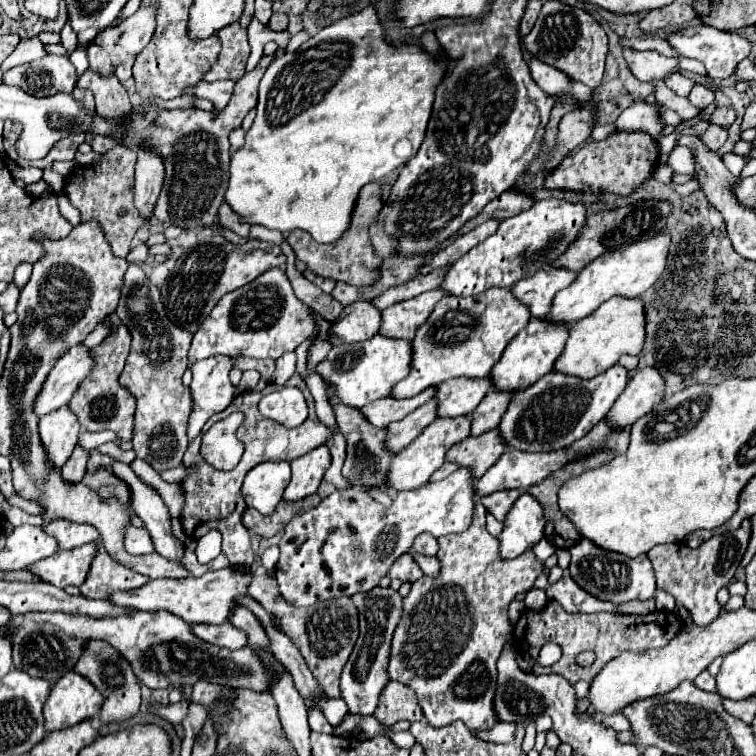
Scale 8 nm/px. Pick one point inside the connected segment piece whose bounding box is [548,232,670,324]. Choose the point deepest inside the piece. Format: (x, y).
(629, 272)

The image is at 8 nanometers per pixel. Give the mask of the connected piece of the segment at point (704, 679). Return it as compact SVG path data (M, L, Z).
M704 670L700 676L696 676L694 684L704 692L716 692L716 680L708 674L708 670Z

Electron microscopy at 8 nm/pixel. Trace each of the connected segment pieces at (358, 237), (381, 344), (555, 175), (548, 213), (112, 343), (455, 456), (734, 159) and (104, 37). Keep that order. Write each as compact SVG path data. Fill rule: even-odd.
M370 182L360 190L358 202L354 206L354 214L350 216L350 230L346 230L346 234L342 234L342 238L338 238L338 242L330 242L330 246L312 244L310 234L306 234L302 230L294 230L288 234L288 244L292 246L296 258L302 260L308 266L308 270L316 272L318 276L330 278L330 280L342 280L352 286L370 286L376 280L376 270L380 268L382 260L374 258L374 250L372 250L370 238L368 238L368 224L374 220L374 214L378 214L380 208L382 208L380 184Z
M376 334L374 338L364 340L364 342L356 342L356 344L344 344L344 342L334 344L328 358L318 366L318 372L326 382L330 382L334 386L334 392L328 394L328 400L332 404L344 402L348 406L362 408L382 396L388 396L390 390L394 388L394 384L398 384L402 378L406 378L406 374L410 374L410 342L398 340L398 338L382 338L382 334Z
M616 132L610 138L596 142L590 140L580 146L574 154L566 156L566 160L548 174L546 188L568 188L568 190L600 190L600 192L616 192L630 194L644 178L648 178L654 170L658 158L658 144L640 132Z
M564 198L538 200L530 210L502 220L490 238L458 258L458 262L454 262L454 266L446 272L442 288L458 298L486 292L492 286L512 288L518 280L540 272L548 264L554 264L582 234L586 220L588 206L584 202L572 204Z
M120 322L118 326L114 326L110 336L100 346L94 348L96 366L94 366L92 374L82 382L82 386L78 388L74 398L70 400L70 408L78 416L78 422L82 428L86 428L88 432L114 430L120 436L120 440L126 440L126 442L132 436L134 396L130 392L126 392L126 388L118 382L118 378L120 378L122 366L130 354L130 344L132 344L132 336L128 332L128 328Z
M498 428L484 432L480 436L468 436L462 442L454 444L446 454L448 462L458 462L472 470L476 478L482 478L484 472L506 452L506 442L502 442L502 434Z
M732 152L726 153L722 160L728 170L736 177L738 177L744 166L751 160L749 156L741 156Z
M142 6L134 16L130 16L128 20L124 20L122 24L114 26L112 30L102 30L88 46L88 64L90 64L90 70L100 74L100 76L110 76L116 72L116 68L128 60L128 58L134 58L138 56L150 42L152 38L152 32L154 32L154 6Z

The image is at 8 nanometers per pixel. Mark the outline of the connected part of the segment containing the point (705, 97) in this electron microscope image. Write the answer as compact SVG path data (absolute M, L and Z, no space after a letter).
M695 84L687 98L692 105L702 110L714 102L715 93L712 89L706 88L700 84Z

